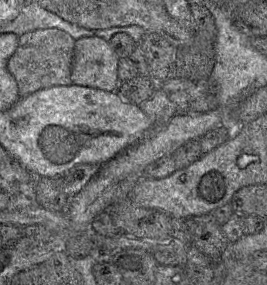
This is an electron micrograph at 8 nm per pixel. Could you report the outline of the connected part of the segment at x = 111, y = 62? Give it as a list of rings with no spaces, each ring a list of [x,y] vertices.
[[[96,35],[75,40],[71,81],[73,84],[117,91],[119,57],[103,38]]]

